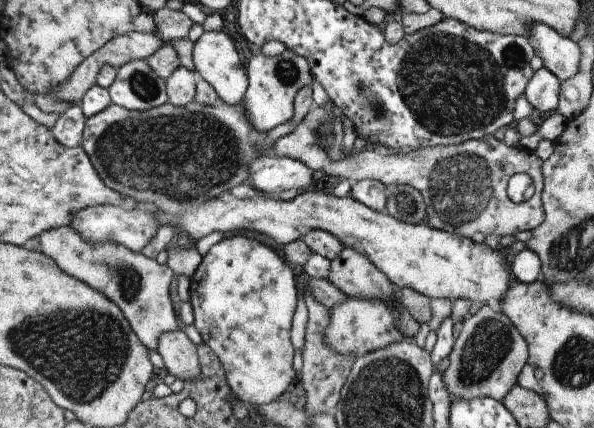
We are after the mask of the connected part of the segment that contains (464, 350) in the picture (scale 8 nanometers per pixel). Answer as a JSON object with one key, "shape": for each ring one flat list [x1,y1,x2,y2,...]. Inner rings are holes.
{"shape":[[481,306,475,314,465,316,461,322,461,332,449,350,449,366,441,372,441,380,449,392,449,402,455,398,479,400,493,398,501,402,511,386,517,386,517,374,527,362,527,344,515,330,515,326,503,316,487,306]]}

